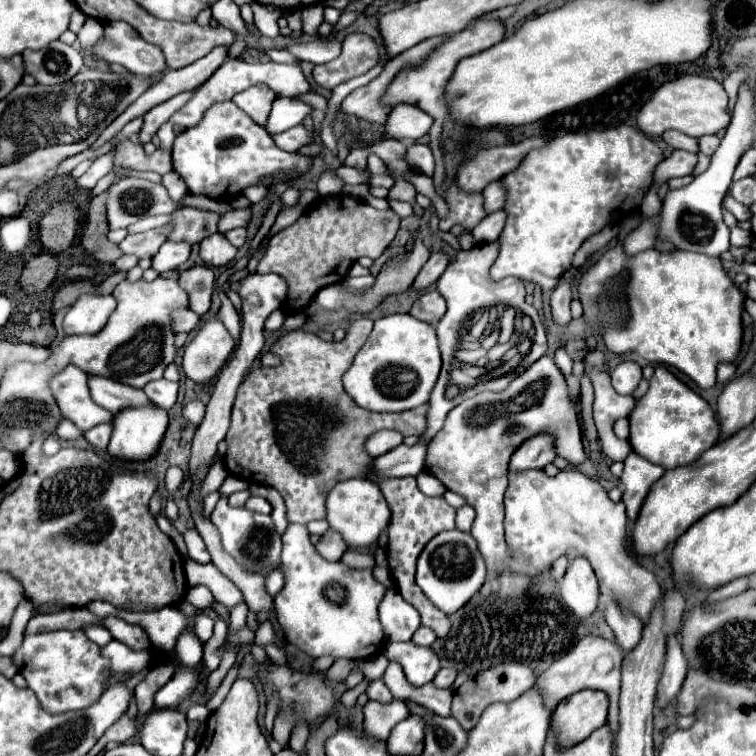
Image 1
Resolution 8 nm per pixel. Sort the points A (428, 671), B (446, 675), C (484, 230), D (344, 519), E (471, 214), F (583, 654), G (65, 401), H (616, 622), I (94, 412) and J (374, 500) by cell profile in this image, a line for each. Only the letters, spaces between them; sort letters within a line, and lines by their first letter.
A
B
C
D J
E
F
G I
H

